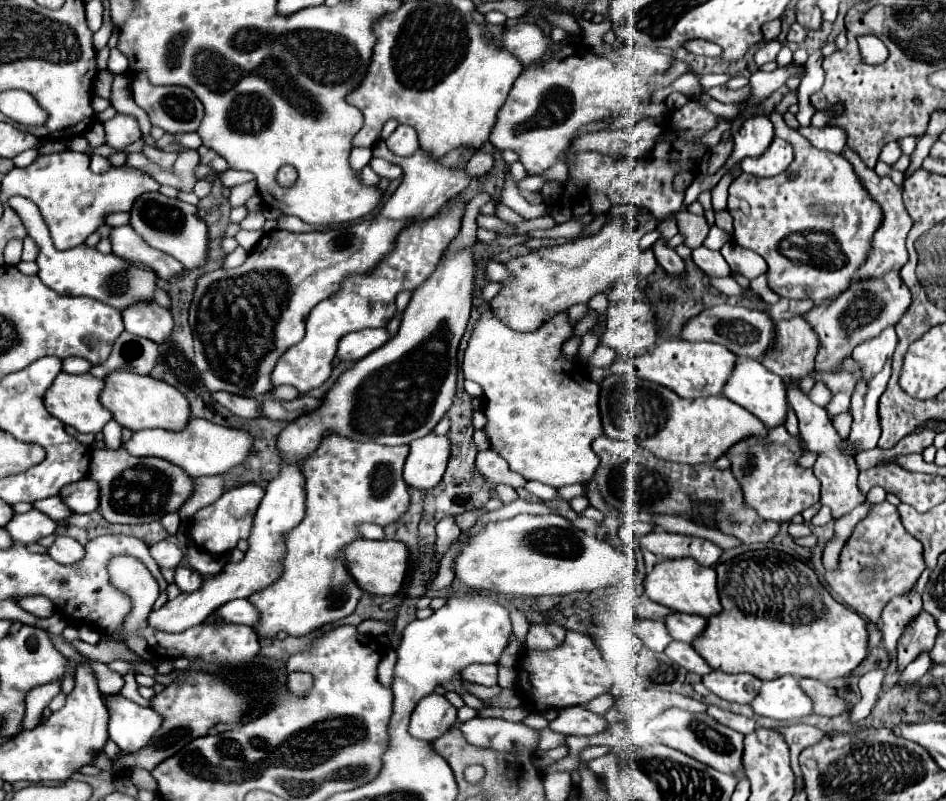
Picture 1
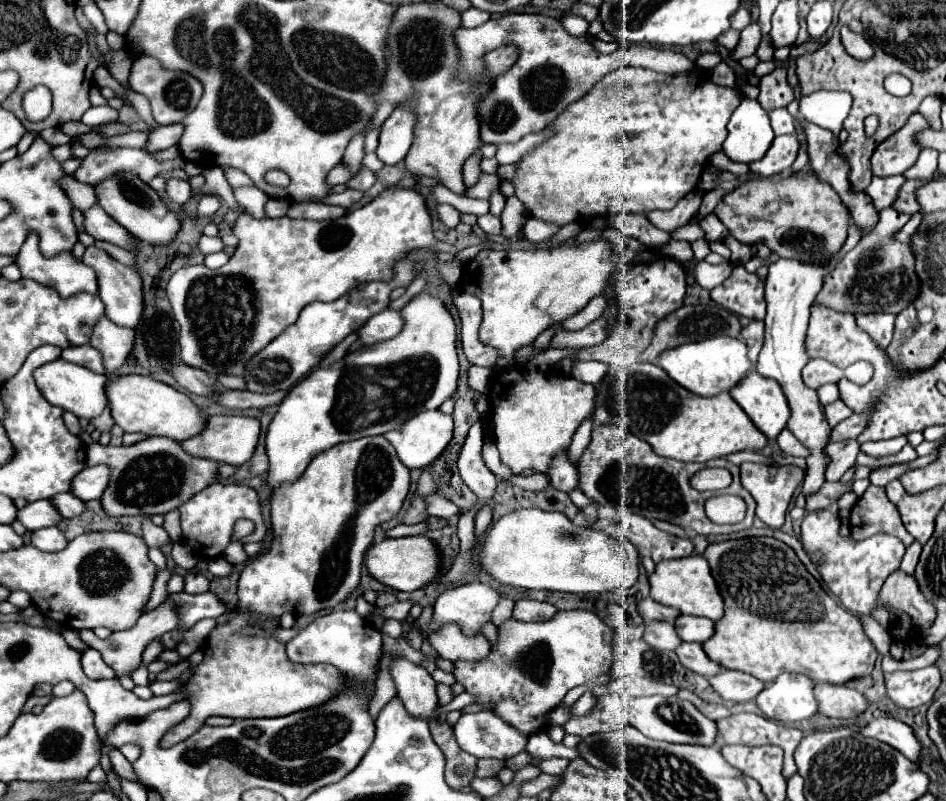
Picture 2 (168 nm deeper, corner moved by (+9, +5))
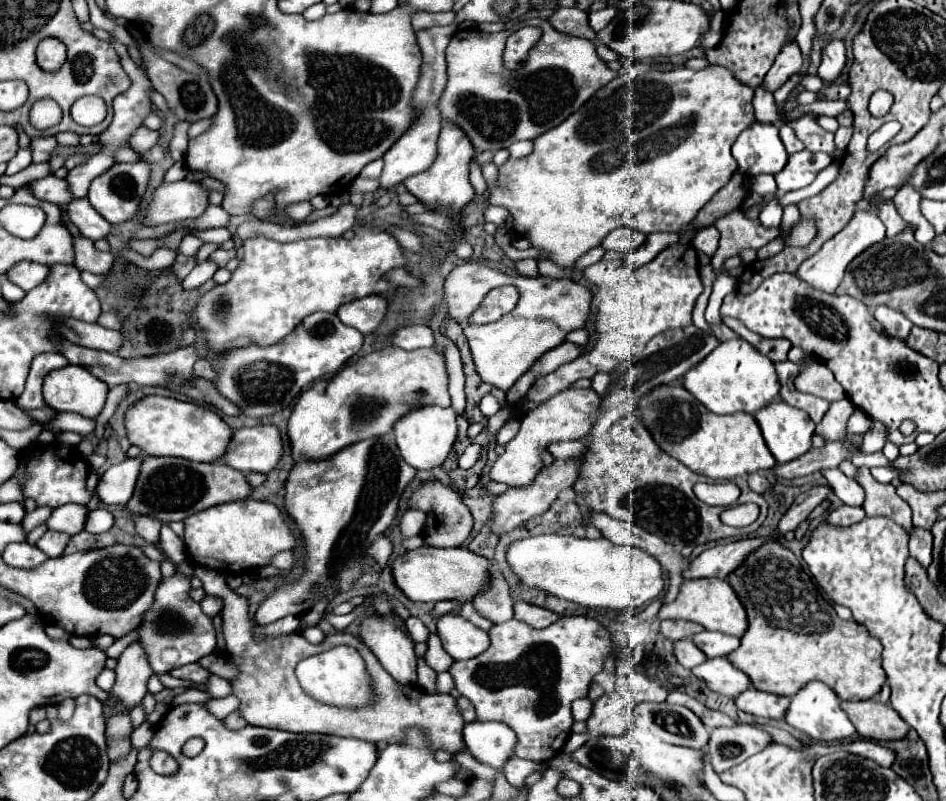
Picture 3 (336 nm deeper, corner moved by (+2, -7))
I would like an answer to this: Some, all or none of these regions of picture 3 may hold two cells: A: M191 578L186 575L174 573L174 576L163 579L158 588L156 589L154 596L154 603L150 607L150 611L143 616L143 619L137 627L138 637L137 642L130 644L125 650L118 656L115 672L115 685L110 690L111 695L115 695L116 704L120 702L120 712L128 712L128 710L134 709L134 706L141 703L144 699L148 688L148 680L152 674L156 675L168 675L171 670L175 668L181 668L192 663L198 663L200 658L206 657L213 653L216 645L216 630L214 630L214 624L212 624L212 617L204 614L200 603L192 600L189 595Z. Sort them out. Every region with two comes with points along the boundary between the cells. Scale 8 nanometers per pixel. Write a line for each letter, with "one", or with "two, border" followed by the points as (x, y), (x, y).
A: two, border (137, 642), (139, 641), (143, 645), (149, 666), (155, 673)

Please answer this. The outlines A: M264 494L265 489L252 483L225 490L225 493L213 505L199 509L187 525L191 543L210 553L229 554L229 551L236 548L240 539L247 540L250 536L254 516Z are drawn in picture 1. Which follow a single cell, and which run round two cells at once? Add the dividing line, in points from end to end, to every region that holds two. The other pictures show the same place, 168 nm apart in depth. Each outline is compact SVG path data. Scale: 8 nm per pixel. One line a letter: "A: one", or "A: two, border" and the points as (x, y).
A: one

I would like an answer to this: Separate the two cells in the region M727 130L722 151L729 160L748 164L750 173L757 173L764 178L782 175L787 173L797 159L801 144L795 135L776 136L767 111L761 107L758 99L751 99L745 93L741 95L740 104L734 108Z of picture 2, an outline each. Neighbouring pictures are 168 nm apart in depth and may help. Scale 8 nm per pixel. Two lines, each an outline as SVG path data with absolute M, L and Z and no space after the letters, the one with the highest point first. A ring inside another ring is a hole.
M745 93L741 95L740 104L734 108L733 115L727 123L727 130L728 135L722 144L722 151L725 152L724 154L729 160L746 164L752 164L765 156L776 137L767 111L761 107L758 99L751 99Z
M795 135L776 136L765 156L748 164L750 173L757 173L764 178L787 173L797 159L800 145Z

